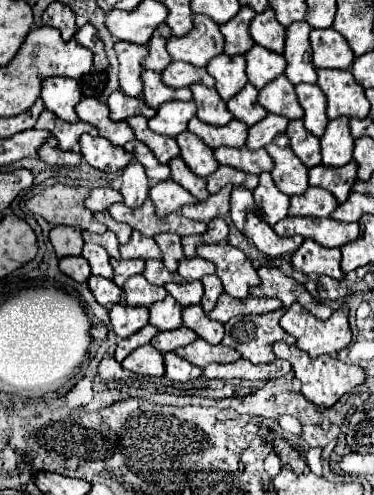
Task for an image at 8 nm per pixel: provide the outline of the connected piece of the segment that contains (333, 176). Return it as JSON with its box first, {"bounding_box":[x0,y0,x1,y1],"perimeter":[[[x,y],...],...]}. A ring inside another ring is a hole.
{"bounding_box":[309,161,357,203],"perimeter":[[[351,161],[345,167],[317,165],[317,167],[309,169],[309,185],[331,191],[335,195],[337,203],[347,201],[355,181],[357,181],[357,163],[355,161]]]}

